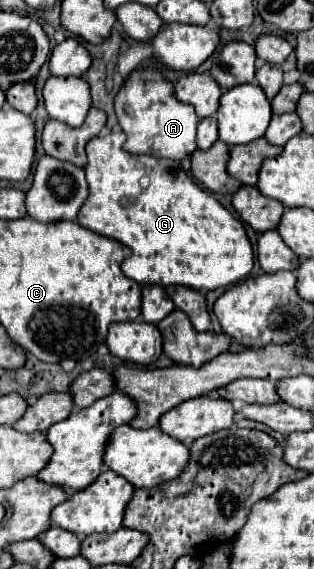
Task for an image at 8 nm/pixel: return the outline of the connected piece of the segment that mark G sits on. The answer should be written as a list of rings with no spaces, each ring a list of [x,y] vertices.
[[[111,131],[87,143],[89,163],[85,167],[89,197],[77,213],[77,223],[121,241],[133,253],[121,265],[123,273],[140,285],[185,285],[197,291],[211,291],[245,279],[253,269],[253,249],[241,221],[237,221],[209,191],[195,185],[189,175],[171,159],[131,155],[123,149],[123,131]]]

